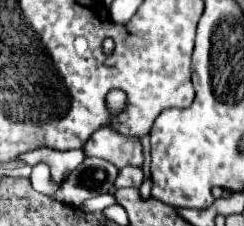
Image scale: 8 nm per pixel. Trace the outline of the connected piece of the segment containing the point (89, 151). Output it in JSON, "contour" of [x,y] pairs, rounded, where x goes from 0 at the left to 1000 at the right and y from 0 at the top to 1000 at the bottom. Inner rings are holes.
{"contour":[[[426,553],[393,571],[336,650],[352,695],[410,695],[475,730],[484,748],[516,730],[582,730],[582,633],[566,606],[500,597],[467,571],[467,553]]]}

